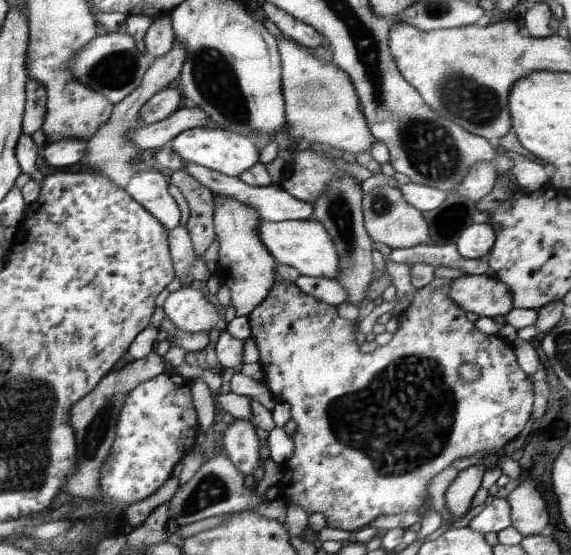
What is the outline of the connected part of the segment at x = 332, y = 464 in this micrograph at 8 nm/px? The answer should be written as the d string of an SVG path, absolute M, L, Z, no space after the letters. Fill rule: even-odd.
M435 277L429 285L417 289L409 308L398 316L399 329L393 333L391 341L384 347L378 346L372 353L361 353L355 335L355 328L358 326L356 321L339 317L336 305L315 300L315 297L302 293L294 283L288 281L273 284L271 292L267 294L263 303L247 316L250 319L250 337L255 339L259 350L258 362L263 366L266 386L277 399L291 405L291 416L297 424L297 431L290 435L294 445L293 453L288 460L283 462L284 475L276 486L288 503L298 505L307 512L307 515L323 513L326 527L344 529L354 533L367 527L379 515L397 514L403 511L417 513L421 505L429 502L427 484L432 477L449 467L453 461L461 457L471 457L478 451L489 451L485 456L498 455L497 451L501 451L507 443L513 441L527 425L534 404L533 386L529 382L530 375L518 366L513 343L497 334L486 334L477 330L474 323L466 319L464 309L449 298L451 283L453 283L452 278ZM463 363L477 364L481 368L481 375L475 381L461 379L459 368Z

